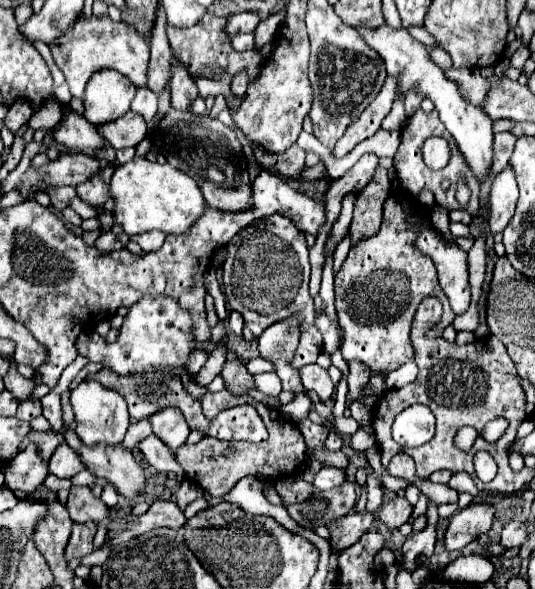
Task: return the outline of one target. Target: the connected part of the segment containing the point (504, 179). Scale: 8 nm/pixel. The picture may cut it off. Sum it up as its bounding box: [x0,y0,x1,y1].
[488,166,518,234]

